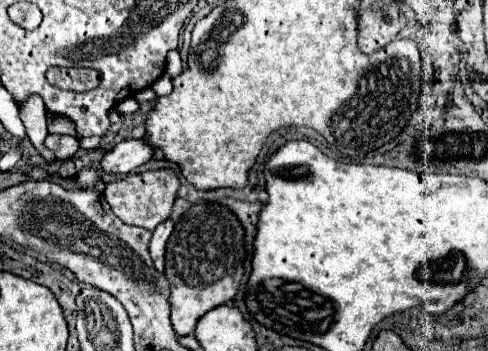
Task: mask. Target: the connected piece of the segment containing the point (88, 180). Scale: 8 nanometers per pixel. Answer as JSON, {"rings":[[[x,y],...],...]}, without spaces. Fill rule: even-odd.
{"rings":[[[84,167],[80,175],[76,175],[76,181],[80,181],[84,187],[92,187],[94,183],[100,183],[100,171]]]}

